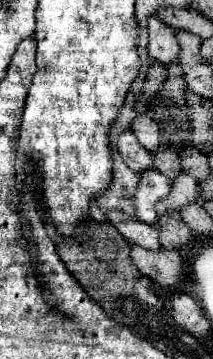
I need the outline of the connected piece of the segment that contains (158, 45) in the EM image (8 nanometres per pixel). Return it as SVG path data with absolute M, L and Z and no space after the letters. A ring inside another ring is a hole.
M149 17L149 57L159 61L161 65L171 65L179 61L179 41L175 39L175 31L157 17Z

